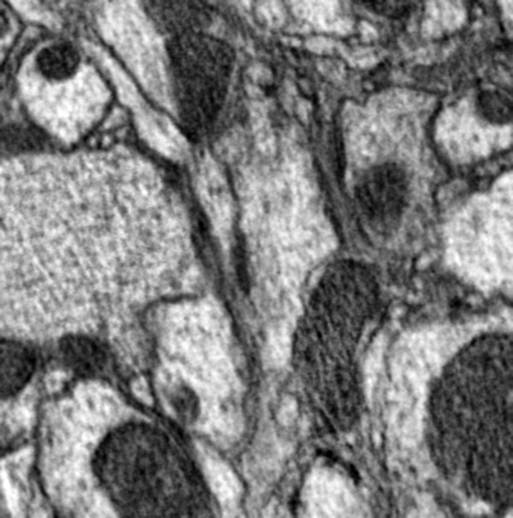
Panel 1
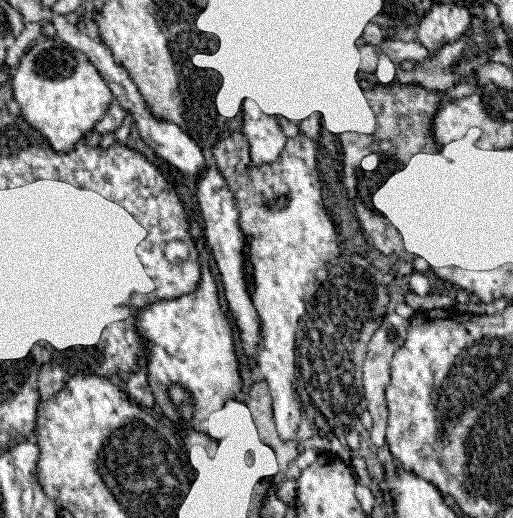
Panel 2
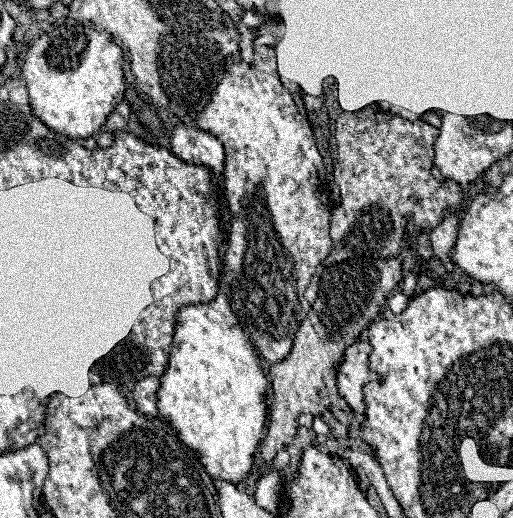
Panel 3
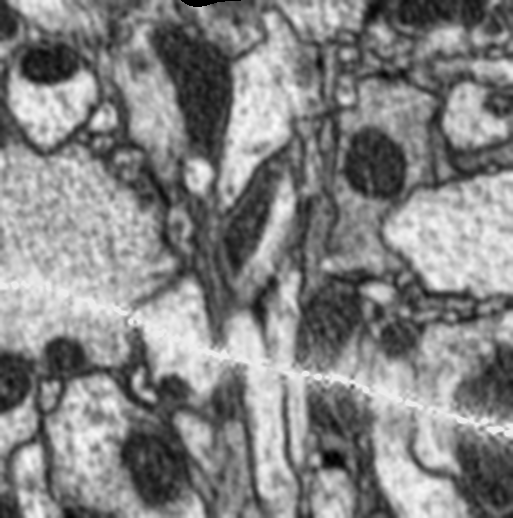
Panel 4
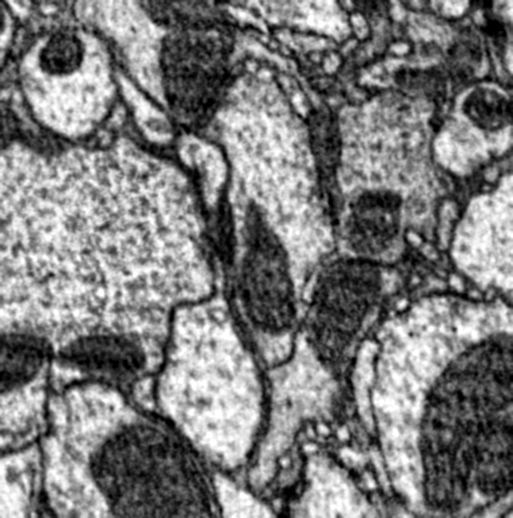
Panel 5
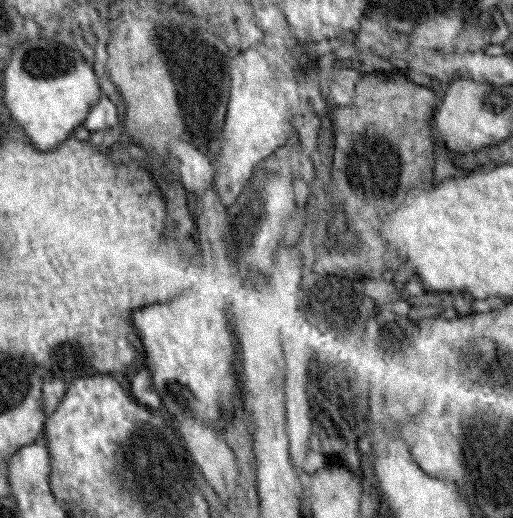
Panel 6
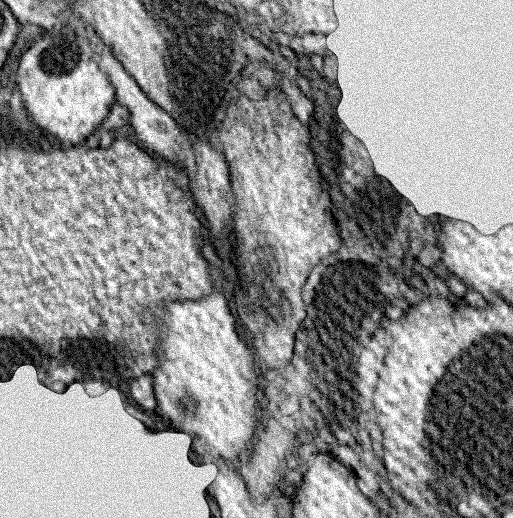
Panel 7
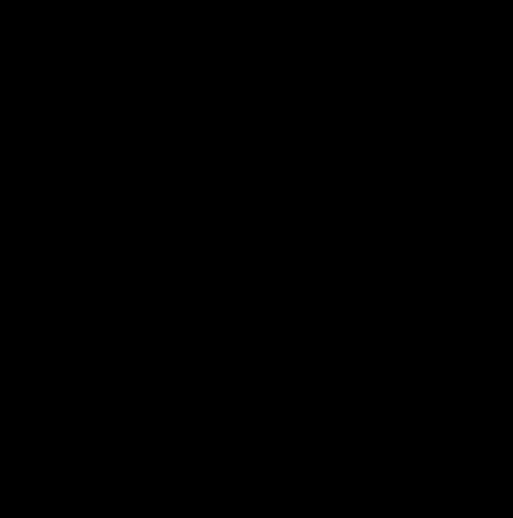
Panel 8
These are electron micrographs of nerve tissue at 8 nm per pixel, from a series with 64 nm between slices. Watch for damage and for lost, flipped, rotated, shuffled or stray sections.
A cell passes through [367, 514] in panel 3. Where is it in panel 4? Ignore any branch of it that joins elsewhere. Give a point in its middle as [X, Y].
[333, 501]

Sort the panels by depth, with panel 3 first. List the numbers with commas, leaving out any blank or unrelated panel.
3, 5, 7, 1, 2, 6, 4

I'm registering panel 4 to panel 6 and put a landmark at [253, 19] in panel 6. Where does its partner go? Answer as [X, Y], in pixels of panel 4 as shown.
[255, 22]

